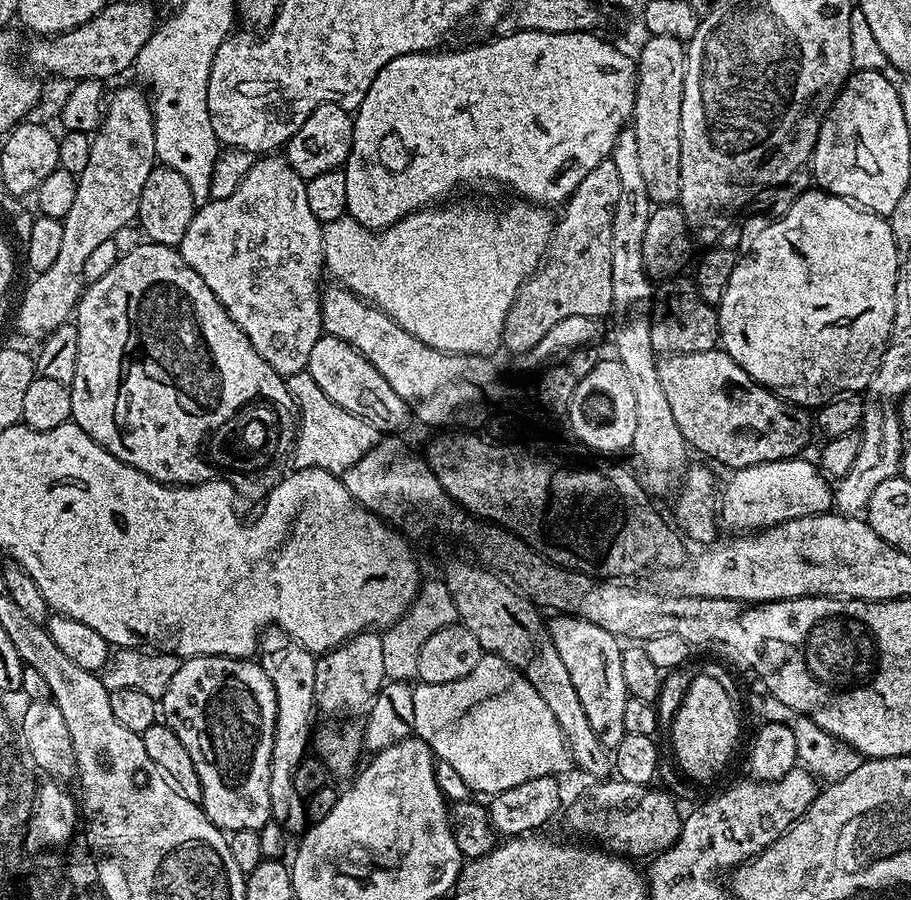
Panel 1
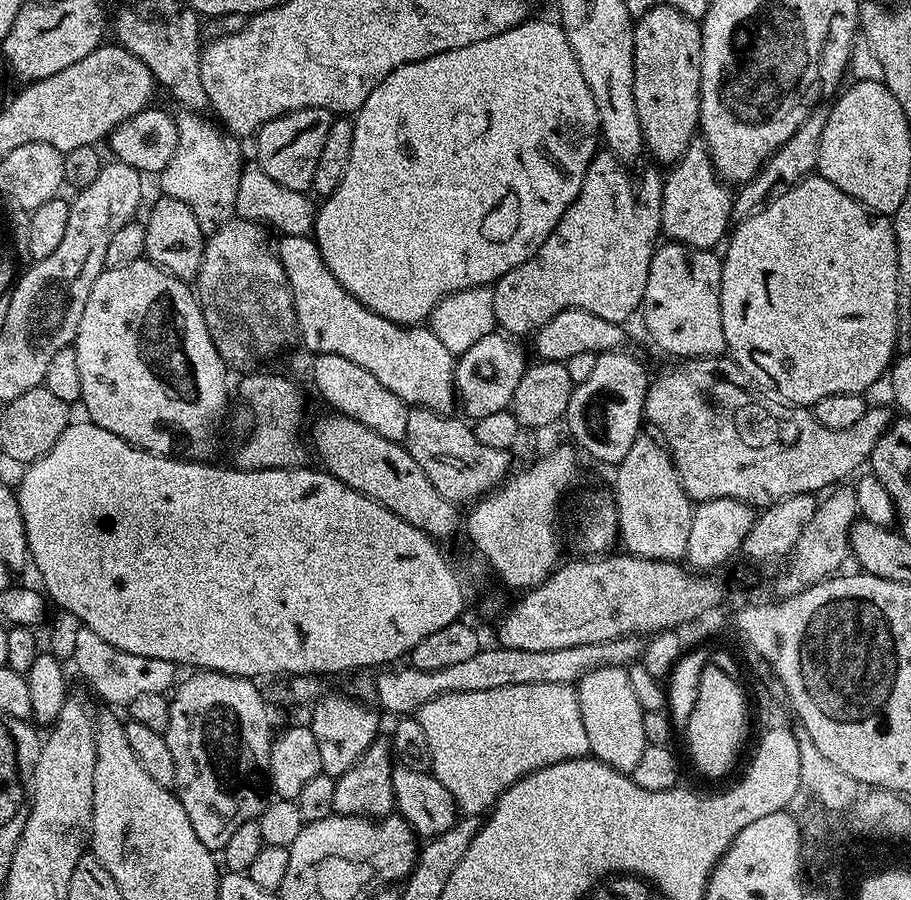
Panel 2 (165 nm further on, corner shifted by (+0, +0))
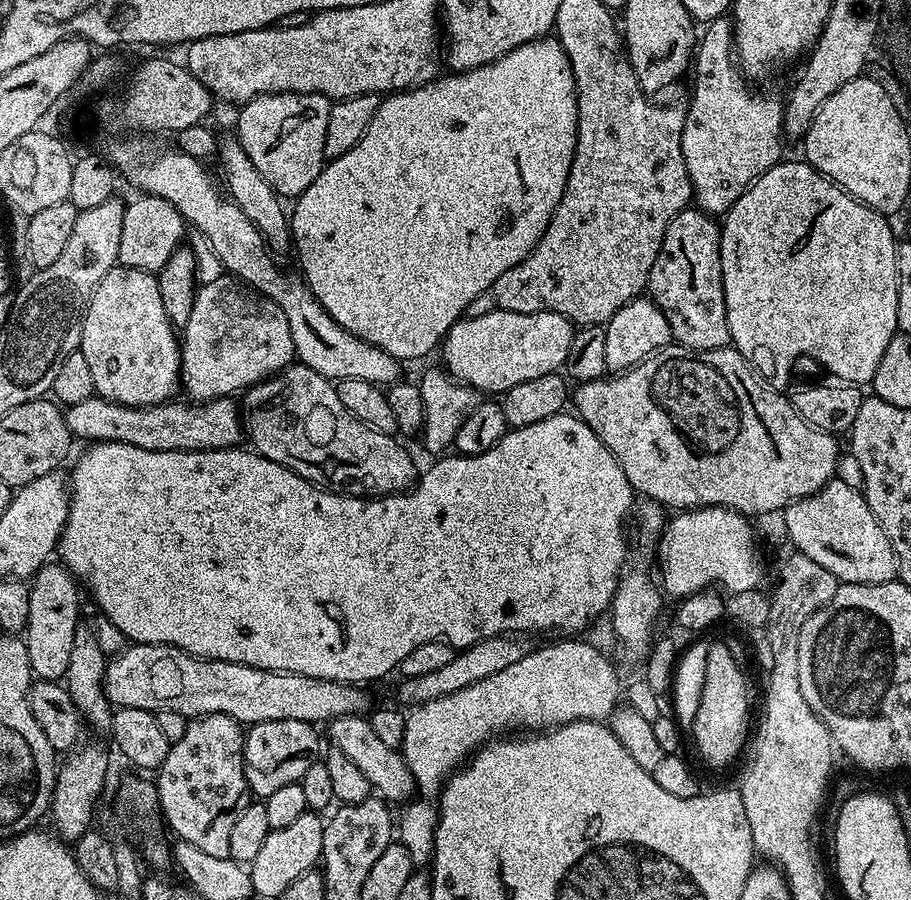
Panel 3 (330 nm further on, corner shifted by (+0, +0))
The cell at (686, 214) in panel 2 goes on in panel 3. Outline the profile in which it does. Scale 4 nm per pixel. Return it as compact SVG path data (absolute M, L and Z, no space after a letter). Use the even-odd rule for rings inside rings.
M721 18L719 20L707 21L708 28L698 36L698 43L694 48L694 72L696 68L696 81L692 84L692 101L686 104L684 114L684 129L682 130L682 158L686 158L686 174L690 174L690 182L692 183L692 194L694 197L695 207L702 212L709 214L727 214L734 206L734 202L752 185L752 181L758 179L762 174L766 174L766 170L770 170L774 165L781 163L782 155L780 151L784 148L786 137L784 135L784 100L781 97L767 96L764 92L755 92L751 88L749 81L746 79L743 71L738 67L737 61L734 59L734 29L731 19Z

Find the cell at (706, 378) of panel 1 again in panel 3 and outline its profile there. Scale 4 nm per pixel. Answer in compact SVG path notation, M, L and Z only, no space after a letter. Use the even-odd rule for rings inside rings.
M495 310L493 312L487 312L481 316L468 316L467 318L461 318L457 320L456 325L451 328L442 341L442 352L444 348L444 364L449 376L453 381L461 384L468 385L469 388L475 388L477 392L481 394L487 394L487 392L497 392L497 394L503 394L508 392L514 386L518 386L518 382L530 382L530 378L542 378L542 374L550 374L551 372L560 372L566 362L566 354L570 350L570 338L574 331L574 325L567 316L558 314L557 312L535 312L534 314L518 314L517 312L501 312Z

